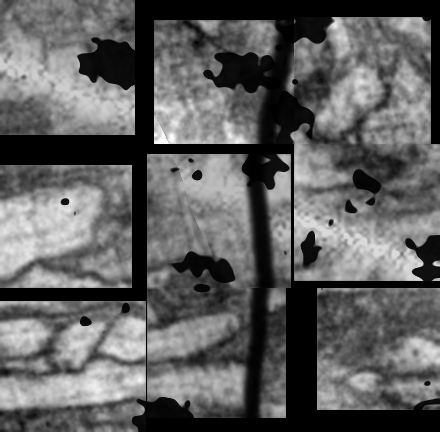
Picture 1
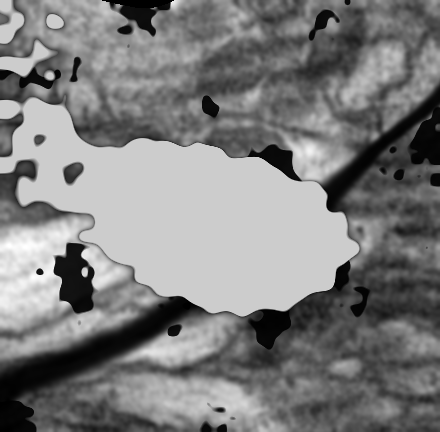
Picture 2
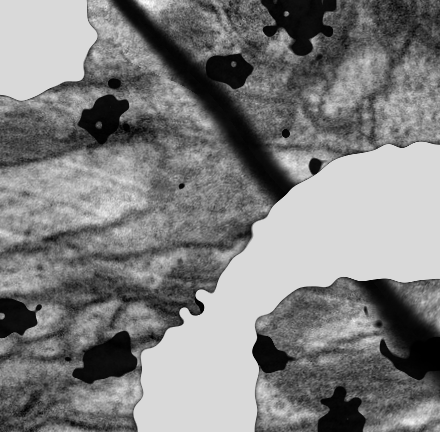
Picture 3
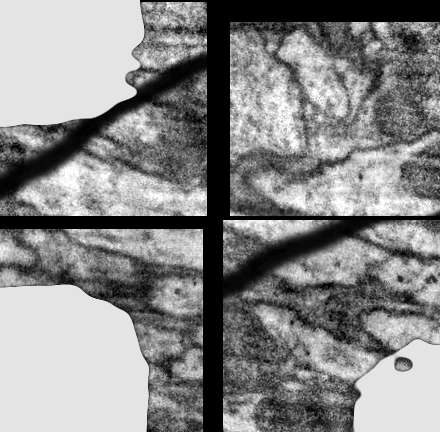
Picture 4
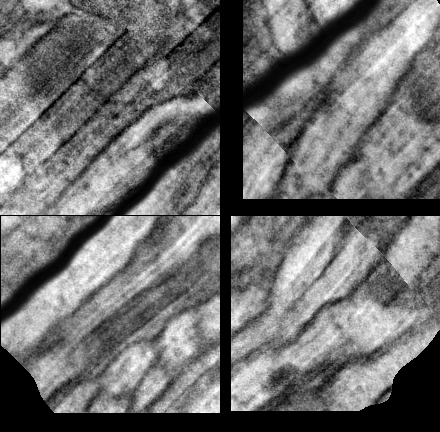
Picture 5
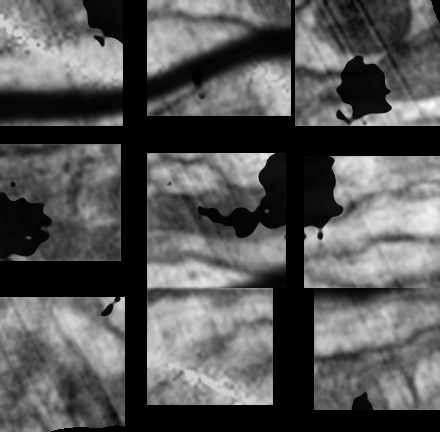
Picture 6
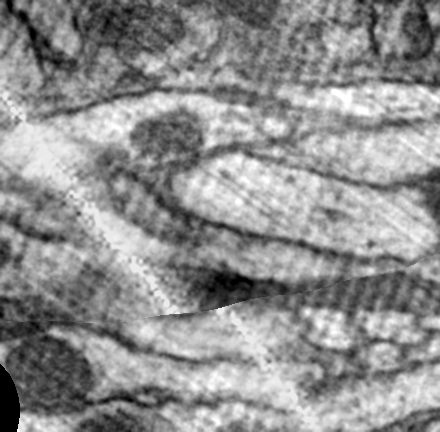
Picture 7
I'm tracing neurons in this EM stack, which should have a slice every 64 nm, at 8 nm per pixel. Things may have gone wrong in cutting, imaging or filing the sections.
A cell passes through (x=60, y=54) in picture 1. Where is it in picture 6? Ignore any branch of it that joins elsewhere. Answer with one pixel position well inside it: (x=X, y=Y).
(x=438, y=369)

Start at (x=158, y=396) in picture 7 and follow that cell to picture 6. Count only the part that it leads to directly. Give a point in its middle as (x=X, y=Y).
(x=426, y=188)

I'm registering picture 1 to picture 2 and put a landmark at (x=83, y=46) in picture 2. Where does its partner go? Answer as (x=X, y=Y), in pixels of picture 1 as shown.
(x=73, y=3)

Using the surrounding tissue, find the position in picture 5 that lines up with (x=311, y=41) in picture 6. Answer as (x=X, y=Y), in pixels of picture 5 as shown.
(x=432, y=233)

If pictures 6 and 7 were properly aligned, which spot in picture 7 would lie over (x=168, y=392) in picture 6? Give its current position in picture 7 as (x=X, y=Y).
(x=390, y=366)

